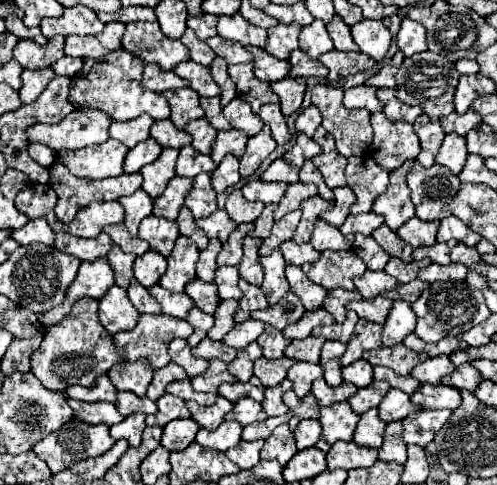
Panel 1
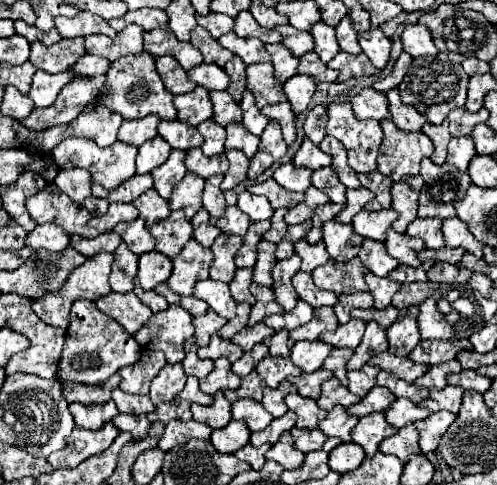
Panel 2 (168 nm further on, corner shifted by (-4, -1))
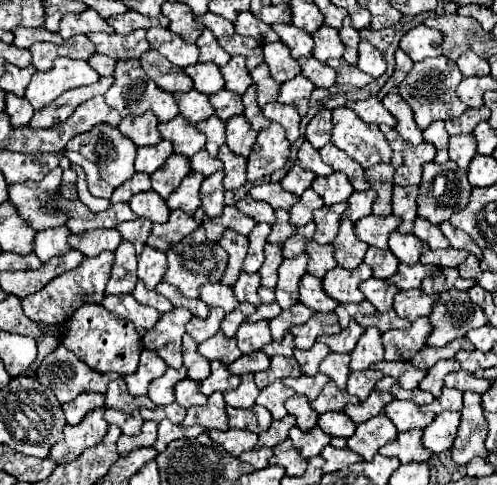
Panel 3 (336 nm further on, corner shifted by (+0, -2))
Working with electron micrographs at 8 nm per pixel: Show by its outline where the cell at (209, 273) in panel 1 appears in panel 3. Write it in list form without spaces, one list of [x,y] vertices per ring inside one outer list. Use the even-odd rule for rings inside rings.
[[[226,229],[220,245],[228,251],[230,259],[228,259],[228,267],[226,267],[226,273],[222,277],[222,283],[224,285],[234,285],[238,281],[238,275],[242,271],[242,261],[246,257],[246,251],[248,251],[248,237],[236,233],[234,229]]]

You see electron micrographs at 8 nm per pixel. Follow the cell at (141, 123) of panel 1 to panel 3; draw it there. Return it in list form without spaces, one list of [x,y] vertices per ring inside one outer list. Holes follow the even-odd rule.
[[[152,111],[142,113],[142,115],[128,115],[120,121],[118,129],[126,135],[132,137],[132,141],[142,147],[142,145],[156,145],[162,141],[158,133],[158,119]]]

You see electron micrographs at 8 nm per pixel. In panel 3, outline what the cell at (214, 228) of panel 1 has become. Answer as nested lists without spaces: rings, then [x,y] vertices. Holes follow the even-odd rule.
[[[224,207],[224,213],[216,219],[216,223],[224,225],[224,227],[230,227],[230,229],[242,233],[242,235],[250,235],[252,227],[256,225],[254,219],[242,215],[236,207]]]

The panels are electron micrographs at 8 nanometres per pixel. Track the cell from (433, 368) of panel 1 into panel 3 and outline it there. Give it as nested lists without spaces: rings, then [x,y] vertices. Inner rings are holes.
[[[456,359],[438,361],[432,369],[426,371],[426,377],[420,381],[420,389],[430,391],[434,397],[440,397],[440,391],[444,387],[444,377],[452,371],[460,371],[460,363],[456,363]]]

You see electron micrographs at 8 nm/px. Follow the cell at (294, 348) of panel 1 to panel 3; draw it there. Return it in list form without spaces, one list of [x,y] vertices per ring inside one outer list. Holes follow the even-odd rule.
[[[316,343],[316,345],[314,345],[312,349],[308,349],[308,351],[294,349],[294,357],[296,357],[298,365],[302,367],[302,373],[304,373],[304,375],[310,375],[310,377],[318,373],[320,361],[322,361],[328,353],[330,353],[330,349],[328,349],[328,345],[324,345],[324,343]]]

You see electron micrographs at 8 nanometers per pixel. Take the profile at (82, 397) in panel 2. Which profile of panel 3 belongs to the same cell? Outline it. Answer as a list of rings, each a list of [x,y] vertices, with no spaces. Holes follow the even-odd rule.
[[[62,343],[52,351],[52,355],[40,361],[36,371],[40,385],[50,389],[60,403],[68,403],[72,397],[86,391],[106,393],[108,383],[116,377],[118,373],[96,373],[94,369],[88,369],[88,365],[84,365]]]

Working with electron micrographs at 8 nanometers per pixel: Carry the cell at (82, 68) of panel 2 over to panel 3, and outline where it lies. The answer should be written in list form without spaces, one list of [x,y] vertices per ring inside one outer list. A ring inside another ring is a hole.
[[[96,53],[96,55],[94,55],[94,57],[90,57],[88,61],[90,61],[90,65],[92,65],[100,75],[104,75],[104,77],[114,75],[114,67],[116,67],[116,61],[114,61],[114,59],[110,59],[110,57],[106,57],[106,55]]]

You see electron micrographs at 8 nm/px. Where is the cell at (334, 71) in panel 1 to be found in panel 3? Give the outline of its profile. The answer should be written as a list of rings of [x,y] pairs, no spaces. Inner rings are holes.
[[[328,59],[326,61],[328,67],[332,67],[336,73],[338,73],[338,79],[336,83],[340,85],[352,85],[352,87],[364,87],[368,85],[374,77],[372,75],[366,75],[362,73],[360,69],[352,67],[352,65],[346,65],[342,59]]]

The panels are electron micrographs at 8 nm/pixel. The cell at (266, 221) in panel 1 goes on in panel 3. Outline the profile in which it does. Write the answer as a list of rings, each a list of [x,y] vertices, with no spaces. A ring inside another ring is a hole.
[[[276,209],[276,217],[278,217],[278,221],[274,223],[272,233],[268,235],[268,243],[278,243],[278,245],[282,245],[288,237],[292,237],[292,235],[296,233],[296,227],[290,225],[290,215],[288,215],[288,211]]]

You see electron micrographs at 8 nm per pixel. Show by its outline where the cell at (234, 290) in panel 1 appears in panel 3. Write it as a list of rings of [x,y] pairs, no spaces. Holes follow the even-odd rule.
[[[240,273],[234,289],[234,295],[238,301],[248,301],[252,305],[260,305],[258,297],[258,287],[260,287],[260,275],[258,273]]]

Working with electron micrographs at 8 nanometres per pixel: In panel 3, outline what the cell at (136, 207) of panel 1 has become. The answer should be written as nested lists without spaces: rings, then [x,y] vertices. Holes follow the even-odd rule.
[[[144,191],[144,193],[134,195],[130,199],[130,207],[138,217],[150,219],[152,223],[166,223],[168,215],[170,215],[166,201],[160,195],[156,195],[154,191]]]

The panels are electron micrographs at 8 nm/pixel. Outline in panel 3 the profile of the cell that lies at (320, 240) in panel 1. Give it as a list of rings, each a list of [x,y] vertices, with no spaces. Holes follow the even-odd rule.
[[[342,219],[338,237],[332,245],[336,245],[336,261],[344,269],[358,267],[364,261],[368,249],[368,245],[364,245],[364,241],[354,235],[354,223],[350,219]]]

